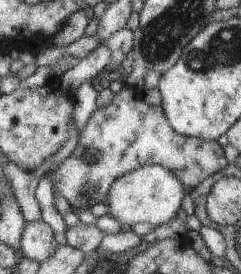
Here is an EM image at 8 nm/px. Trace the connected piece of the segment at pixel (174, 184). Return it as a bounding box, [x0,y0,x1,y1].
[106,163,186,226]

